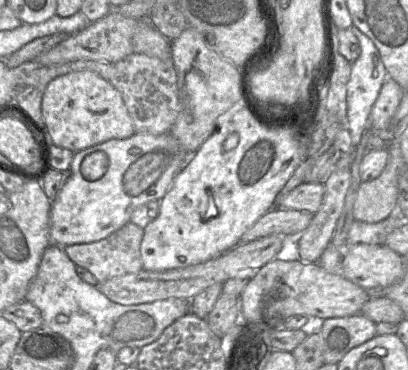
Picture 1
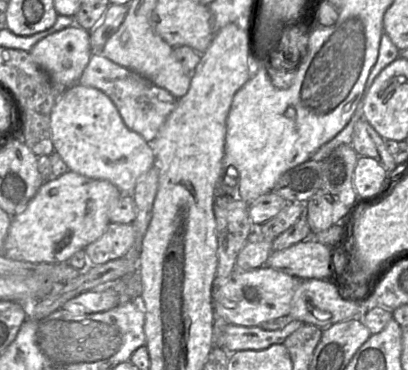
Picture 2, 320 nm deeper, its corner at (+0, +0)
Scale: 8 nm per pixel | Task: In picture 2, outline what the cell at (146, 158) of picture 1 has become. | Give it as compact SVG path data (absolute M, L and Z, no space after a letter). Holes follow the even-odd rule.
M68 170L59 177L45 180L27 206L12 217L4 242L3 255L12 260L31 263L62 263L77 251L99 239L110 224L109 211L122 192L107 180L92 179Z

